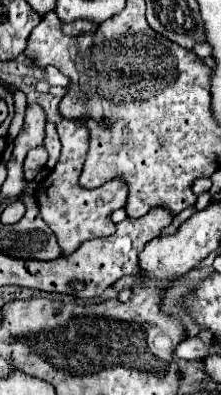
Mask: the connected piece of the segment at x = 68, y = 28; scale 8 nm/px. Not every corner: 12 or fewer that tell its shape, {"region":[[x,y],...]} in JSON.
{"region":[[63,23],[67,35],[93,31],[93,23]]}

